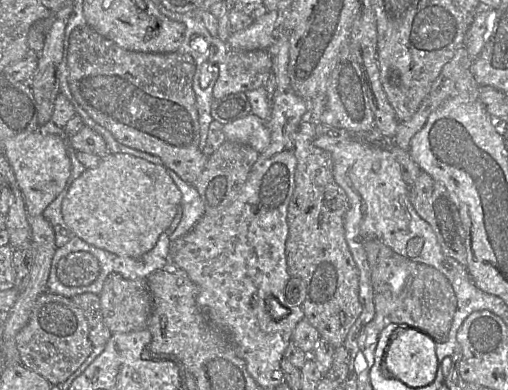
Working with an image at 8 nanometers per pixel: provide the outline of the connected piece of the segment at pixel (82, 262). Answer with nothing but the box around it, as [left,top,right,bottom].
[58,251,99,286]

